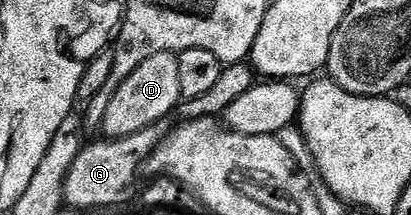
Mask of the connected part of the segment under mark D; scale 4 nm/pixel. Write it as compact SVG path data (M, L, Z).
M158 53L153 59L145 59L113 95L101 124L108 138L127 137L127 129L141 131L150 125L158 125L181 105L181 83L177 76L177 56L174 53Z

